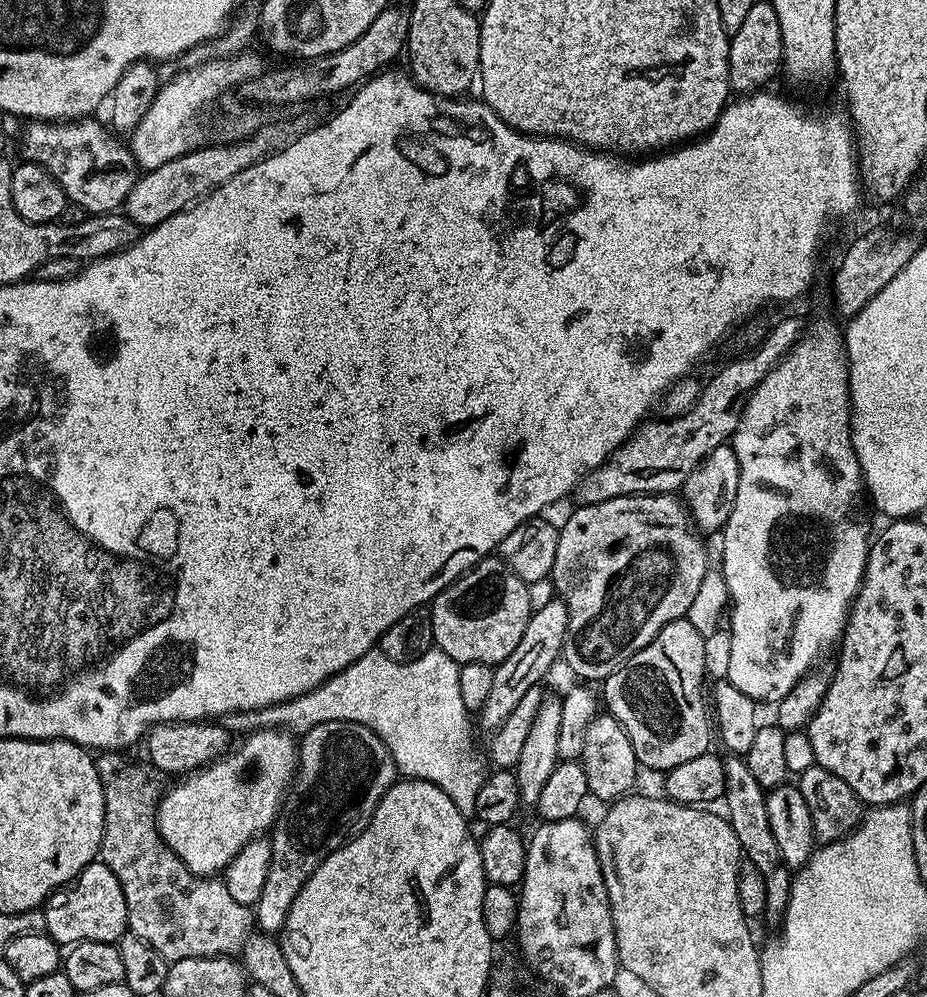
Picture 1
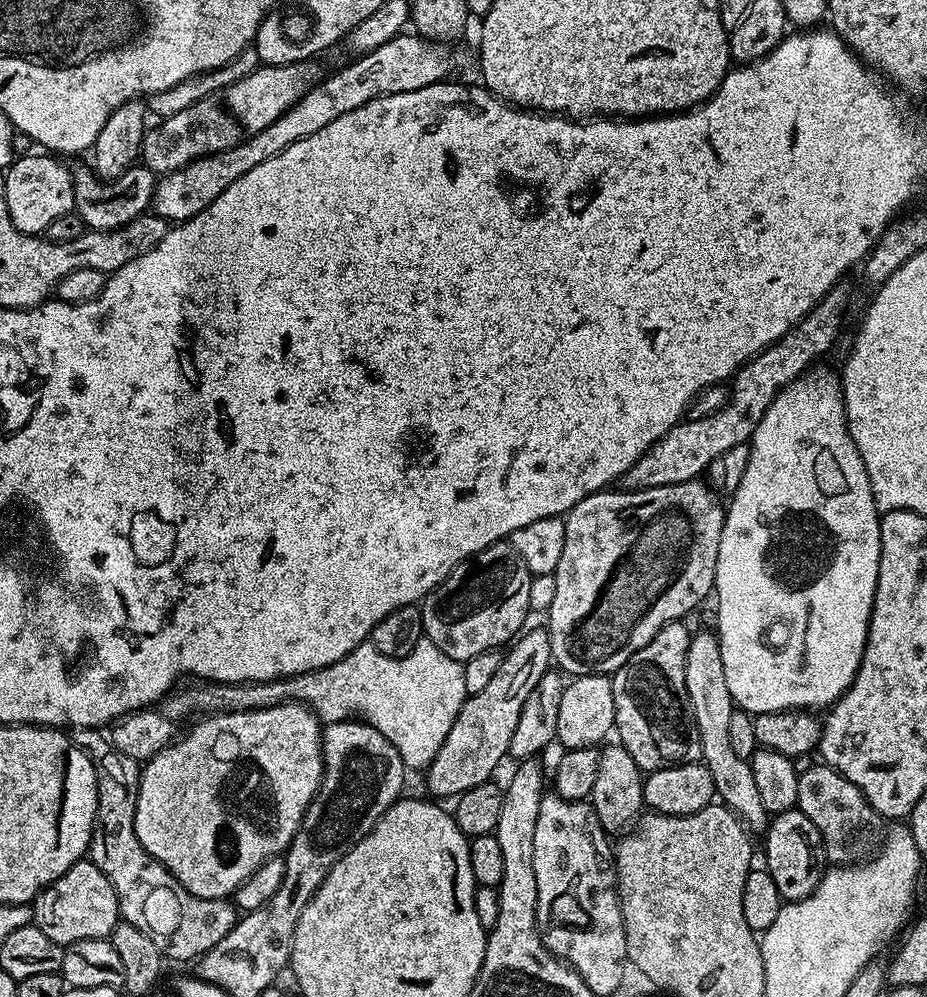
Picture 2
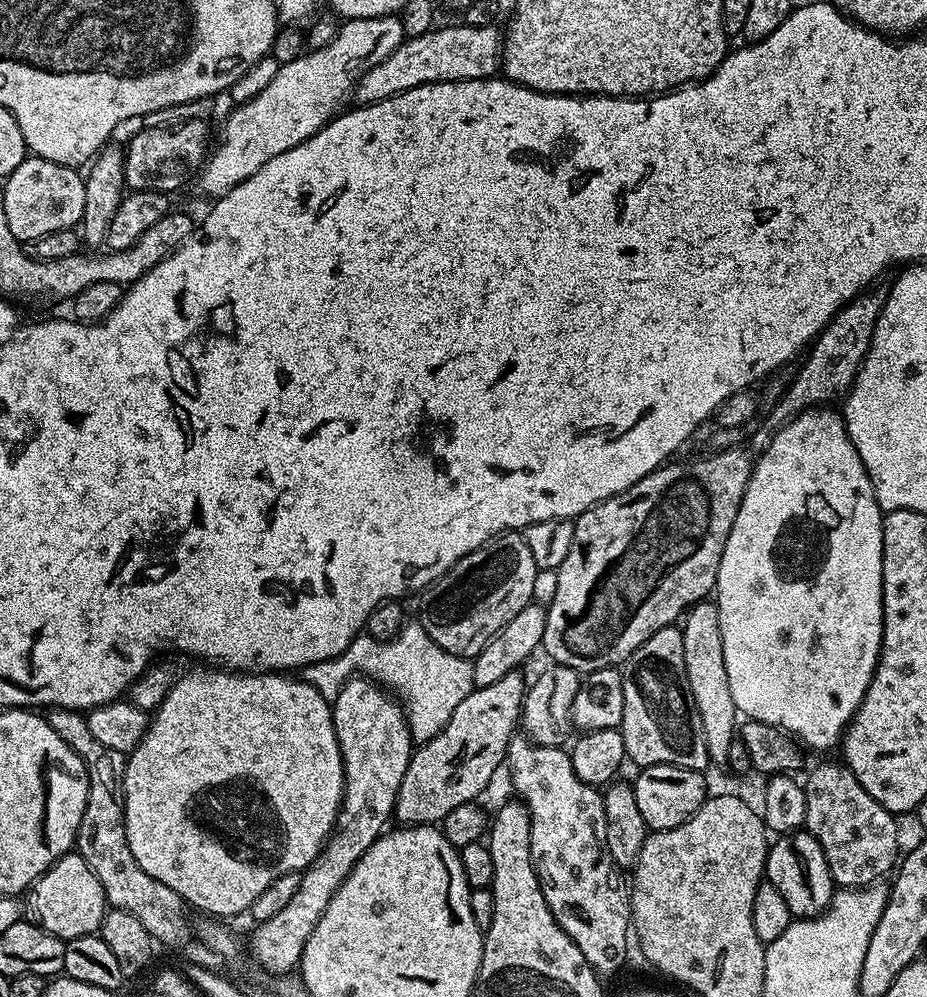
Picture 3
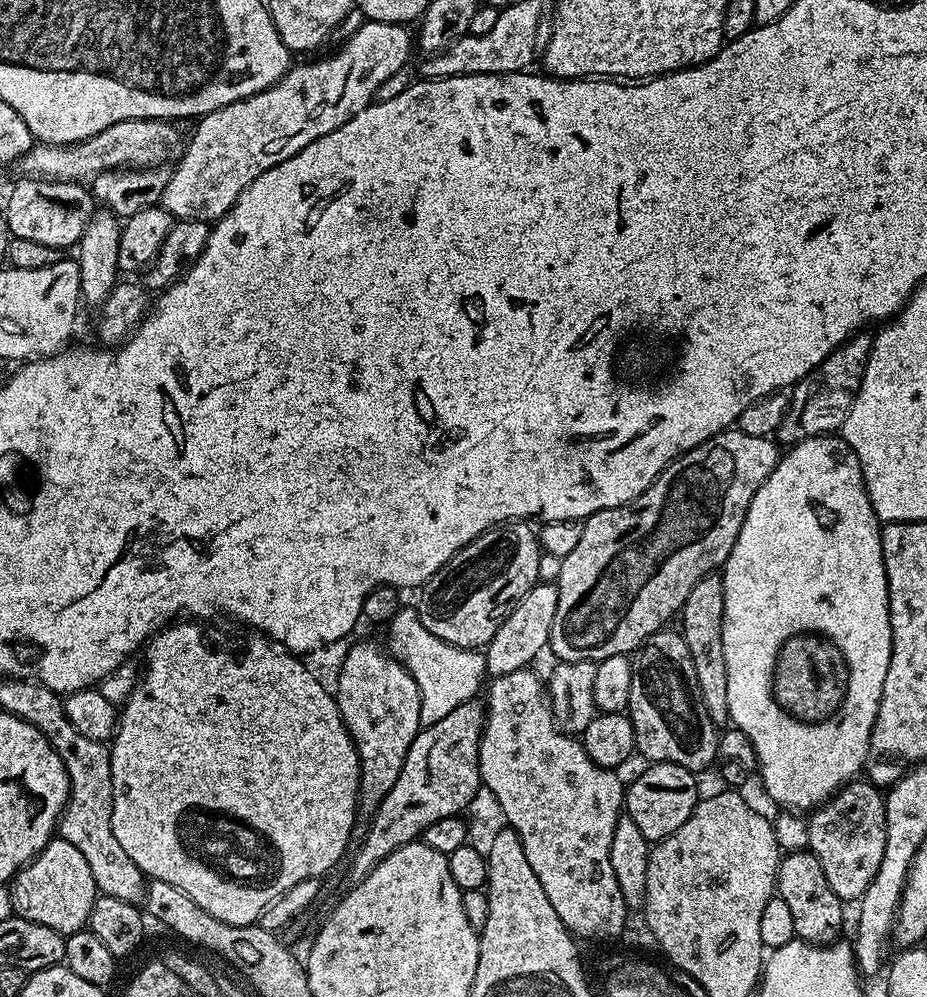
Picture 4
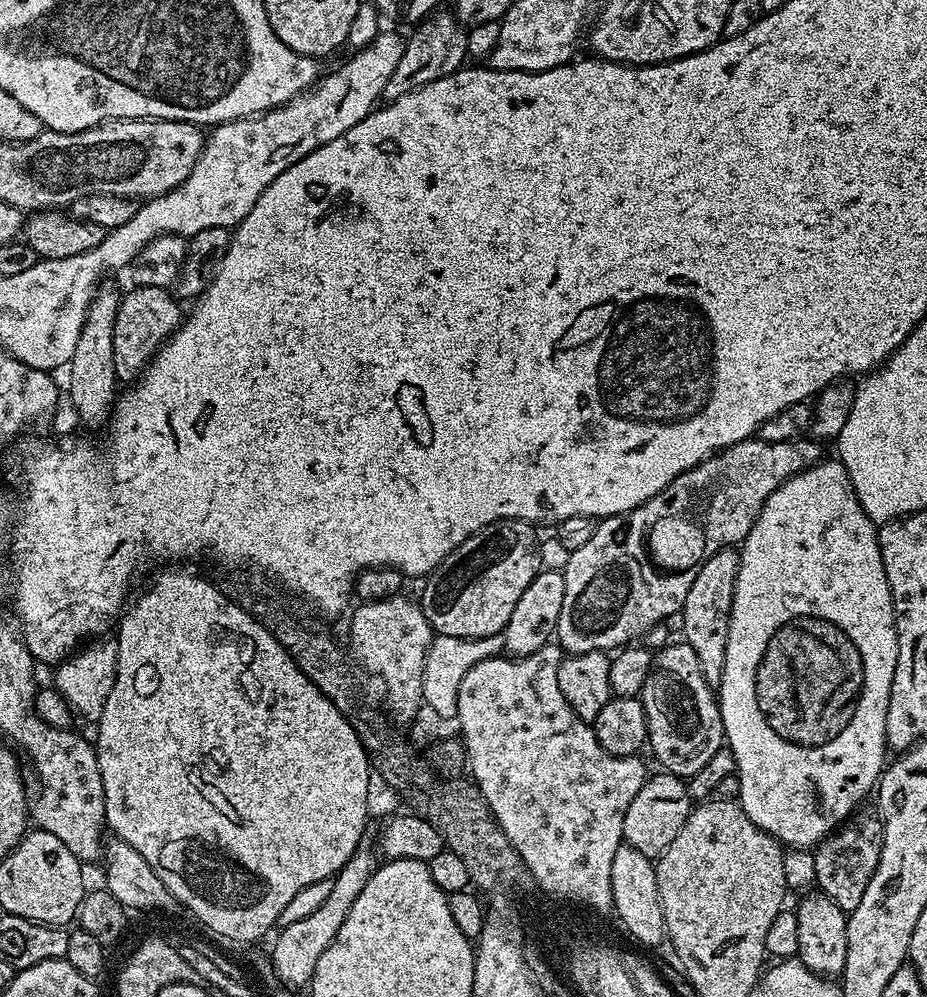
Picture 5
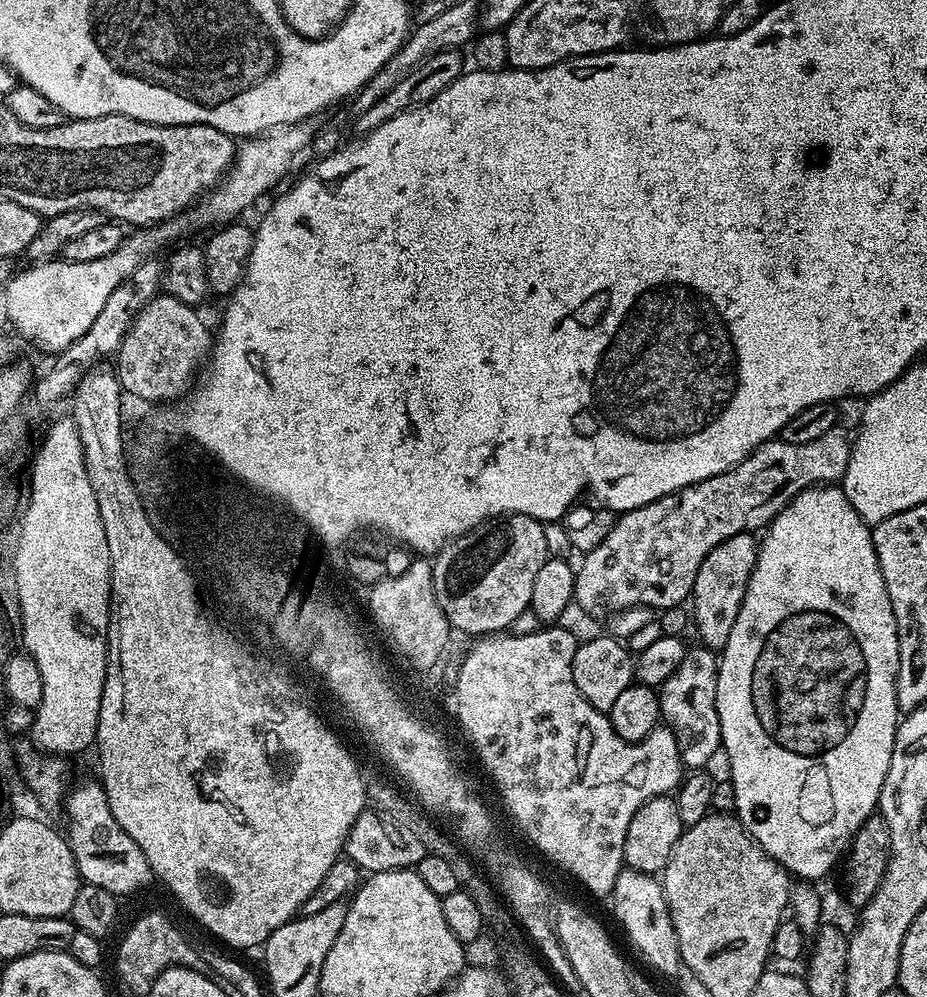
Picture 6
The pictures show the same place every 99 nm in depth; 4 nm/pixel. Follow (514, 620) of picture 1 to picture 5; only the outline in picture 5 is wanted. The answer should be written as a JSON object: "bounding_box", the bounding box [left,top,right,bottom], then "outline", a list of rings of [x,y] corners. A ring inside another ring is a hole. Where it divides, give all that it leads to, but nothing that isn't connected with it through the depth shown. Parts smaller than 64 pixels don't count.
{"bounding_box":[418,520,542,640],"outline":[[[495,520],[470,534],[430,573],[418,603],[435,635],[473,640],[503,633],[522,590],[542,568],[532,528],[526,520]]]}

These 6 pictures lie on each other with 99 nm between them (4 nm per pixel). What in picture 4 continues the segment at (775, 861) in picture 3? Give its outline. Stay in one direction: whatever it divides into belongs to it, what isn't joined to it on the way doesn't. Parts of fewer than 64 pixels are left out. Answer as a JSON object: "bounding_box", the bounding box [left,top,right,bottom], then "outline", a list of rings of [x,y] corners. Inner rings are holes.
{"bounding_box":[776,850,846,946],"outline":[[[805,850],[781,855],[776,892],[794,917],[794,930],[799,939],[821,946],[835,944],[841,939],[840,927],[844,924],[846,904],[834,894],[834,890],[830,890],[830,882],[826,882],[826,874],[822,874],[822,865],[812,852]]]}

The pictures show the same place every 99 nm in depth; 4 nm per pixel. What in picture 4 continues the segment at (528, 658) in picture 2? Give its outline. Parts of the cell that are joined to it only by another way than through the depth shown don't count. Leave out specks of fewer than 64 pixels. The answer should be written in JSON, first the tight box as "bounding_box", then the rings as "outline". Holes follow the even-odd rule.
{"bounding_box":[352,702,485,881],"outline":[[[469,702],[458,706],[458,710],[450,710],[442,722],[434,722],[421,727],[420,733],[414,738],[410,750],[406,754],[406,762],[402,762],[402,774],[398,774],[398,782],[390,786],[390,794],[382,798],[382,802],[371,813],[368,824],[368,833],[352,860],[353,881],[363,878],[367,872],[386,854],[398,850],[398,846],[409,844],[410,841],[423,837],[425,830],[439,819],[450,818],[463,813],[468,803],[474,798],[475,792],[482,786],[480,779],[480,739],[484,733],[485,709],[476,705],[476,702]]]}

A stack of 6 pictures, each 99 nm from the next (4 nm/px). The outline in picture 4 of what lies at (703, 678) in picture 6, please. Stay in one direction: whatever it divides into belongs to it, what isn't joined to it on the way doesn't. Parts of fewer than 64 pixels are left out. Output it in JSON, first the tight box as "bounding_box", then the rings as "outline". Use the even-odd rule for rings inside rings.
{"bounding_box":[626,630,718,774],"outline":[[[661,630],[640,645],[632,660],[626,715],[632,719],[636,752],[653,764],[677,764],[700,774],[718,756],[718,726],[706,714],[690,650],[679,631]]]}

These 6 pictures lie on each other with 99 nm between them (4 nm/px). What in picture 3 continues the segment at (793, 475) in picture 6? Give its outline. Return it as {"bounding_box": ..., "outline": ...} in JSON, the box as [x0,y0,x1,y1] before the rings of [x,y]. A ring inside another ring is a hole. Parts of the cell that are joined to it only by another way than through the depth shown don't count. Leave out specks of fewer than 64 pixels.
{"bounding_box":[543,446,754,674],"outline":[[[729,446],[712,450],[709,456],[700,456],[689,464],[668,462],[655,468],[646,478],[634,482],[622,494],[612,496],[593,508],[587,508],[583,514],[574,520],[574,542],[570,546],[570,554],[566,554],[566,562],[556,569],[558,586],[553,600],[546,606],[548,617],[544,627],[543,651],[552,655],[551,659],[557,664],[565,664],[576,669],[581,674],[587,674],[599,668],[615,668],[623,665],[625,660],[658,630],[675,625],[684,613],[694,604],[699,604],[715,589],[718,566],[722,562],[722,550],[726,550],[726,538],[730,538],[730,526],[734,526],[734,518],[738,514],[738,506],[742,502],[742,494],[746,494],[746,486],[750,482],[750,474],[754,463],[753,457],[740,446]]]}

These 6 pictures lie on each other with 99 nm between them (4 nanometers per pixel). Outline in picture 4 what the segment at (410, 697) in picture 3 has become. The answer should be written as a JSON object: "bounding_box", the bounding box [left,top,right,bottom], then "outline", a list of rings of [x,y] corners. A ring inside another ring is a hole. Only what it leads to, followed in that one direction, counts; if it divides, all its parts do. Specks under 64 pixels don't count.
{"bounding_box":[386,607,486,725],"outline":[[[400,607],[386,631],[388,655],[393,656],[418,682],[421,725],[442,722],[450,710],[458,710],[458,706],[469,703],[475,697],[472,695],[479,688],[481,691],[486,680],[483,651],[459,648],[450,642],[442,642],[442,638],[434,638],[434,634],[422,626],[420,613],[415,607]]]}

